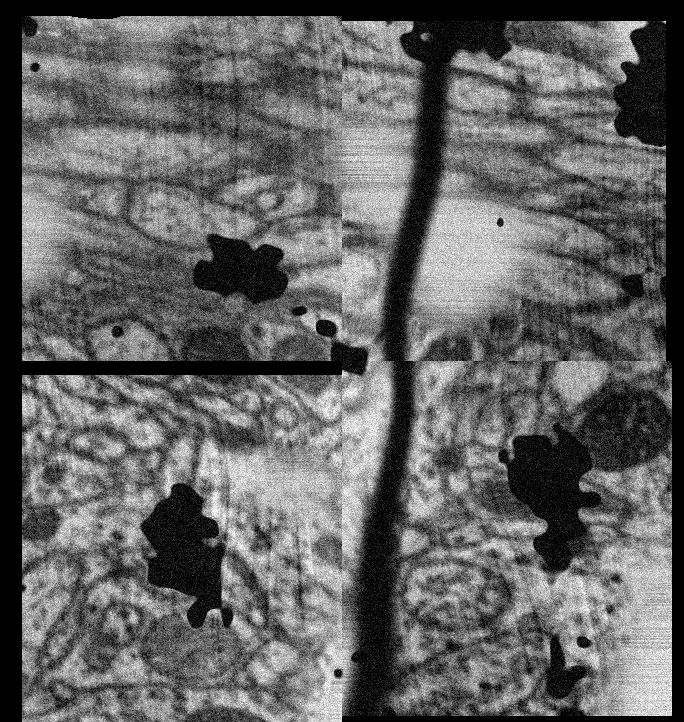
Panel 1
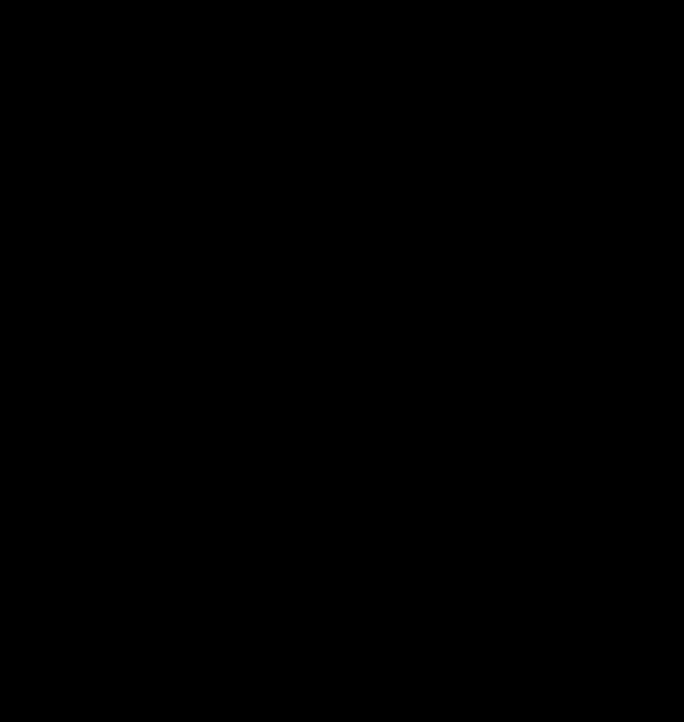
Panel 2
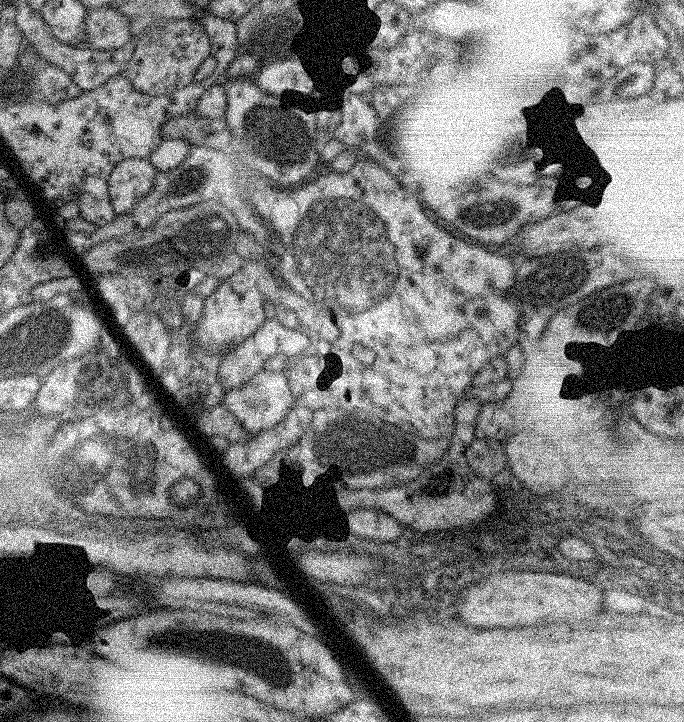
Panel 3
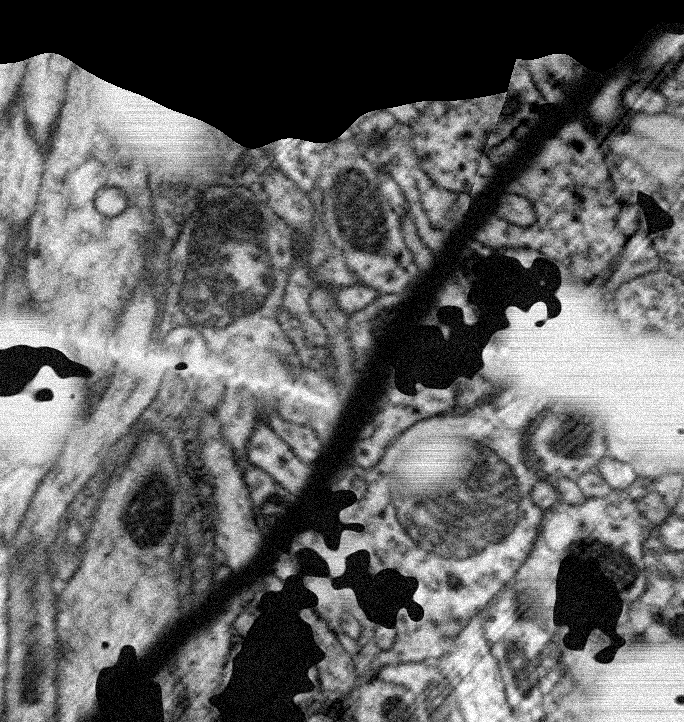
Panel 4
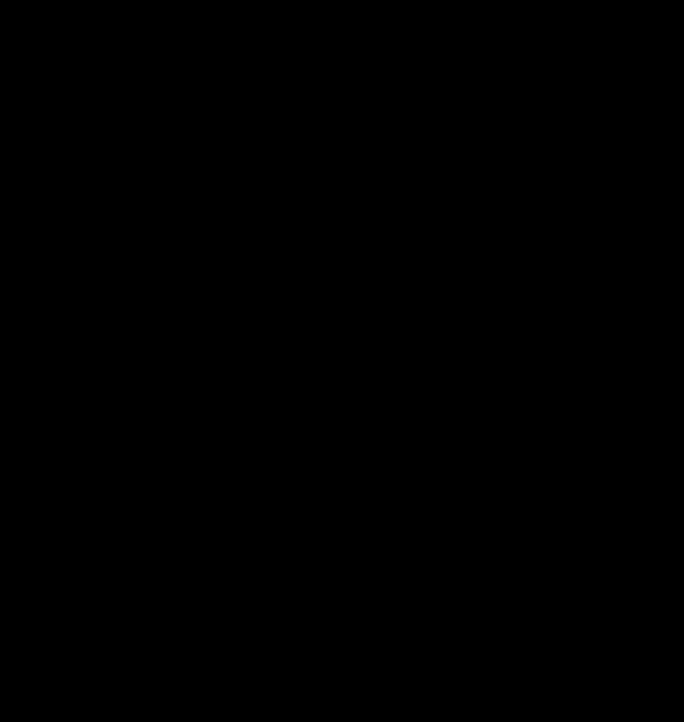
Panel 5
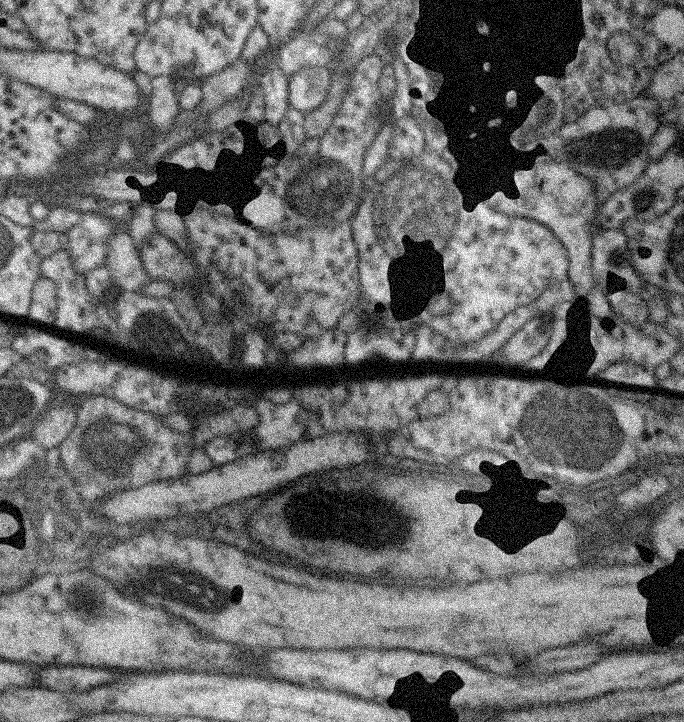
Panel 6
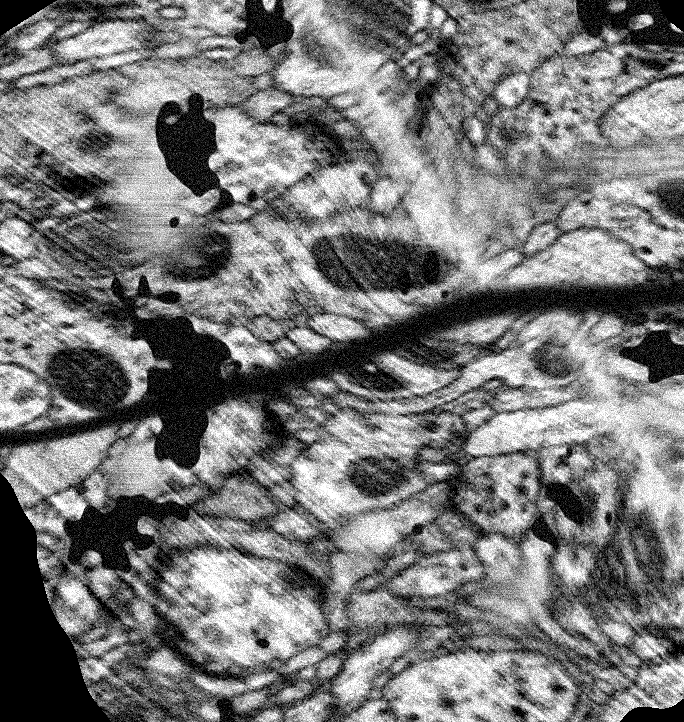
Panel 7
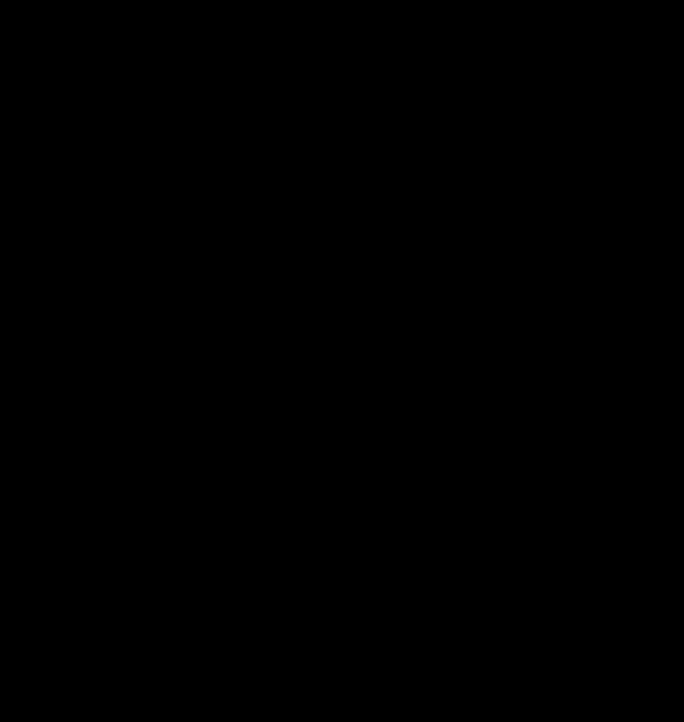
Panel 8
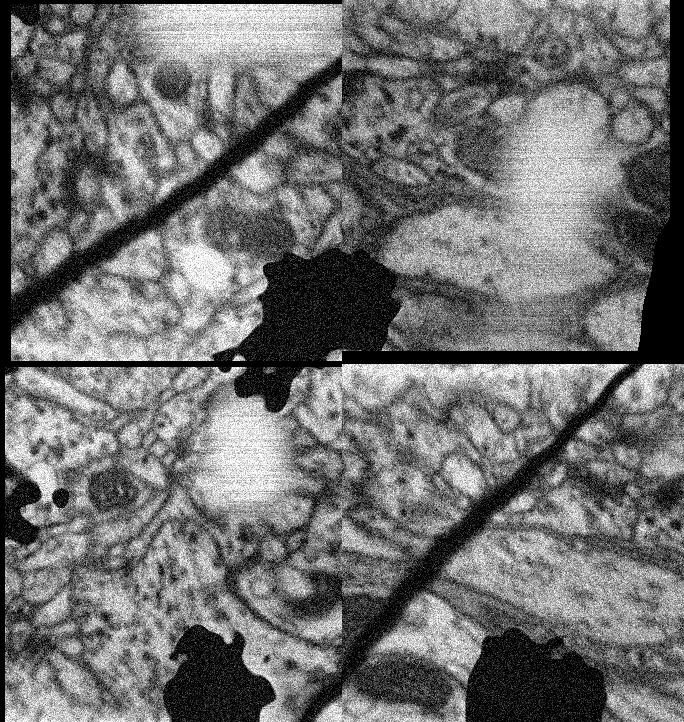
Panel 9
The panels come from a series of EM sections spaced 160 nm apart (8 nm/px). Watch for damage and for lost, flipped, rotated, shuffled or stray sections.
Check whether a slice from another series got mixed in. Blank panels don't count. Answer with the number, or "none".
7

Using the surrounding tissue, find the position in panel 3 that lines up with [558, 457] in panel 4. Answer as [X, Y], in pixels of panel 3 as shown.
[311, 156]

